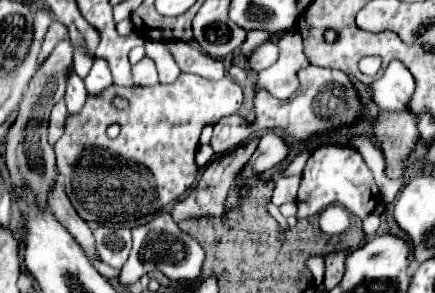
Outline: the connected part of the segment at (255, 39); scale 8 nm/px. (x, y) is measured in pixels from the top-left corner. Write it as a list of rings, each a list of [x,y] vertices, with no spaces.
[[[248,33],[248,37],[246,37],[246,41],[244,41],[244,45],[241,45],[240,52],[247,56],[250,54],[252,49],[256,49],[258,45],[262,45],[262,43],[266,43],[270,39],[270,35],[268,33]]]

